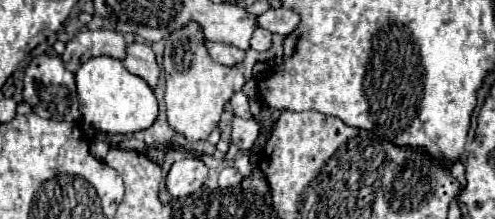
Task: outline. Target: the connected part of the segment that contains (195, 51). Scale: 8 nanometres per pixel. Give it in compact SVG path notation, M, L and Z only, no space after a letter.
M189 24L189 28L181 28L173 32L165 40L165 56L163 56L163 70L167 80L165 90L165 106L167 106L167 120L169 126L183 134L189 142L201 142L207 140L209 134L217 128L219 116L223 112L223 106L229 102L229 98L243 88L247 80L251 80L255 63L260 59L276 59L283 55L283 36L274 34L274 44L270 50L259 53L253 49L246 52L246 56L240 66L223 66L211 60L211 56L205 52L205 36L197 24Z

